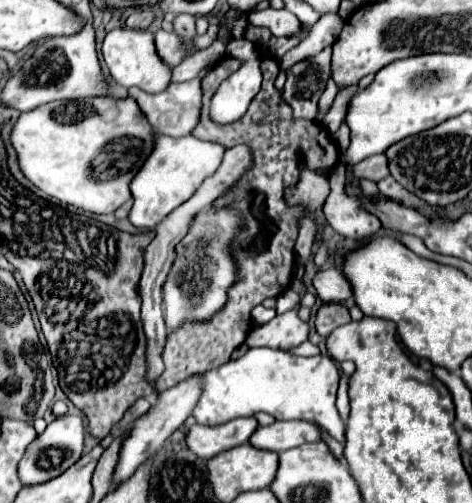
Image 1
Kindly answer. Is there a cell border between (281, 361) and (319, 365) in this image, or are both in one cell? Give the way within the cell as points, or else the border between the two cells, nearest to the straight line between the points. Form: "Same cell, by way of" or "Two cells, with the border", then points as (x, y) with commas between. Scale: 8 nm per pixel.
Same cell, by way of (315, 376)

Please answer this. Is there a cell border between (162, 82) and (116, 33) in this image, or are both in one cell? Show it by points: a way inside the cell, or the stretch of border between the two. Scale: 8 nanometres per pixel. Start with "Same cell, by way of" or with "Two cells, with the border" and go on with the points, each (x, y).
Same cell, by way of (143, 55)

